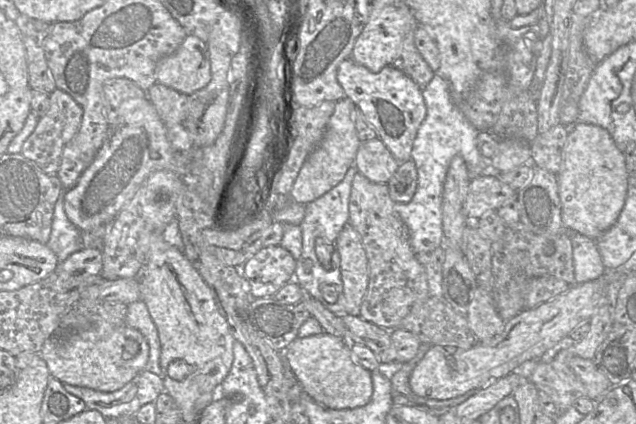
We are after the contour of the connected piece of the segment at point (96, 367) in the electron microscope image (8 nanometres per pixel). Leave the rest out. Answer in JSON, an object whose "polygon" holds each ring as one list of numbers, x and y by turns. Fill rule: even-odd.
{"polygon":[[104,320,81,322,71,329,63,329,53,335,38,352,51,374,62,383,87,387,97,391,111,392,122,388,146,368,149,344,144,335,127,324,110,324]]}

